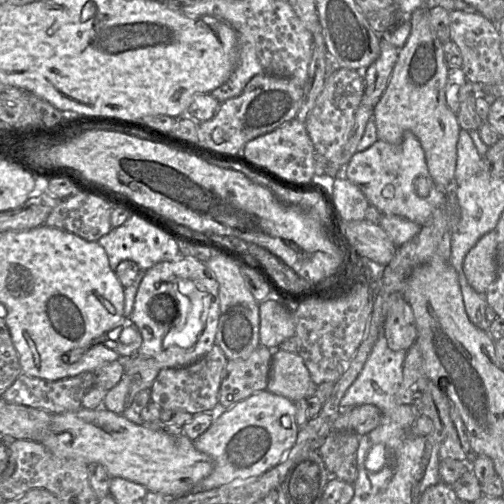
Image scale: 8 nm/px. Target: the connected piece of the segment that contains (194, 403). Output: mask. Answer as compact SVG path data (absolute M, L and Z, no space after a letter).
M214 344L212 349L196 362L179 368L164 368L158 373L150 388L151 401L161 410L183 410L192 415L211 412L218 404L219 390L228 359L222 349Z

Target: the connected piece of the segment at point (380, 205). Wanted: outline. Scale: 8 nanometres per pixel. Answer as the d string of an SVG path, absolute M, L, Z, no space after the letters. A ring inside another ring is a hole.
M406 132L400 144L394 145L377 140L364 151L357 151L343 168L342 176L357 185L382 215L396 215L423 226L443 206L446 190L439 188L432 179L426 164L424 150L419 140ZM424 177L429 185L429 194L421 197L416 193L414 182Z

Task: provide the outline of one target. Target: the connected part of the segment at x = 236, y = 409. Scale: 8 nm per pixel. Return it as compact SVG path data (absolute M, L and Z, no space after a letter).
M268 389L256 392L219 415L193 443L213 461L210 475L201 480L193 492L203 492L236 479L261 476L278 465L296 443L299 425L296 403Z

